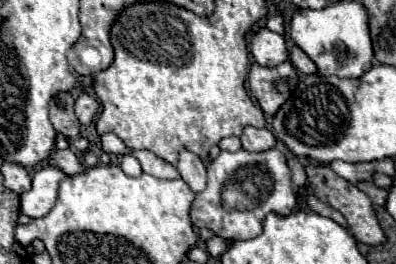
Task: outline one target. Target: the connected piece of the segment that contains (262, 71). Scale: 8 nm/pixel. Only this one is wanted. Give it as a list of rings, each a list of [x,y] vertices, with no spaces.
[[[289,61],[277,67],[263,67],[259,63],[251,65],[249,91],[269,117],[273,117],[277,109],[289,99],[295,85],[297,85],[297,71]]]

